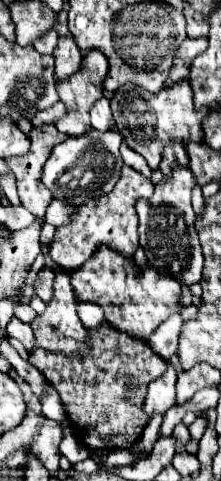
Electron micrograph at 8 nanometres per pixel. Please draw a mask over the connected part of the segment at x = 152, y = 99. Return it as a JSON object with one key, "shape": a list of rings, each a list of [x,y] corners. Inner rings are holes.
{"shape":[[[178,81],[170,87],[164,87],[160,93],[150,93],[138,85],[122,85],[118,91],[114,91],[110,99],[112,115],[116,121],[118,131],[124,135],[124,141],[128,147],[136,153],[140,153],[150,169],[158,169],[162,161],[162,149],[174,141],[180,139],[184,145],[190,141],[202,141],[202,117],[204,111],[196,109],[192,103],[192,89],[190,83]],[[154,113],[162,113],[160,117],[154,117]]]}

